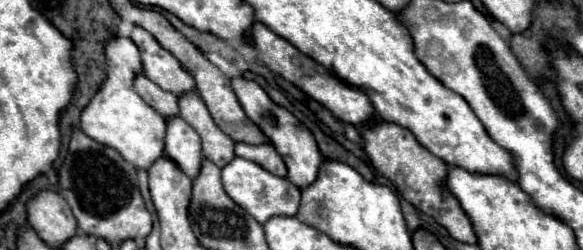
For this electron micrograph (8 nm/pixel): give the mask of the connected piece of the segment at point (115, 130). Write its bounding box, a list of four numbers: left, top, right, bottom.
[80,32,166,170]

